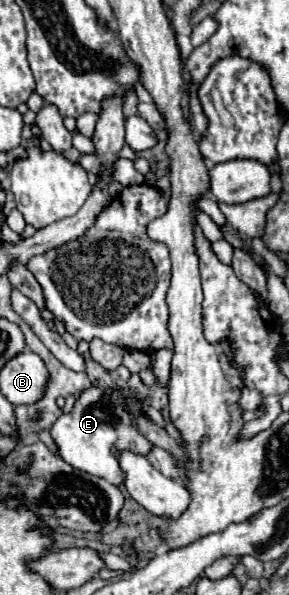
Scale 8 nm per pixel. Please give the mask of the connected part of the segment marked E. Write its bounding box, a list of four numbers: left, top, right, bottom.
[52,387,152,485]

